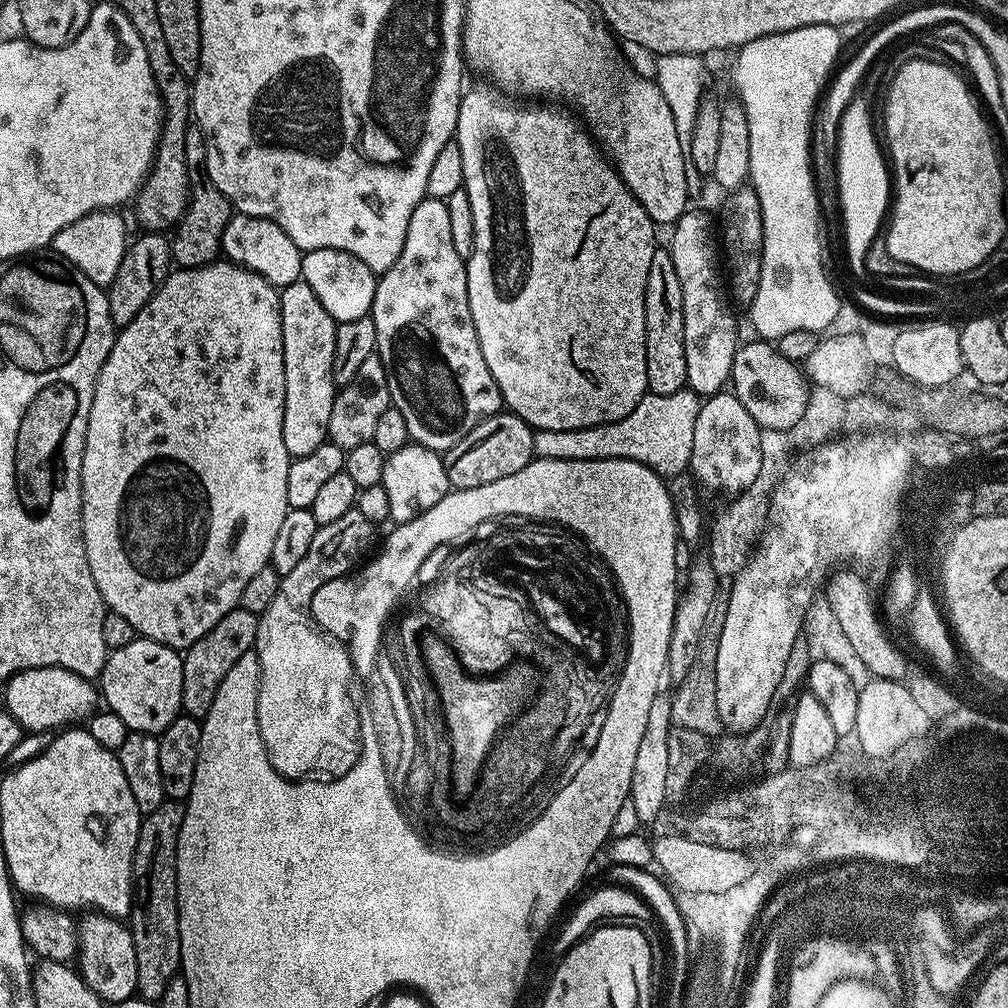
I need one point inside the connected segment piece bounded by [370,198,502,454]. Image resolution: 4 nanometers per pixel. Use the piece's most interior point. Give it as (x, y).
(425, 335)

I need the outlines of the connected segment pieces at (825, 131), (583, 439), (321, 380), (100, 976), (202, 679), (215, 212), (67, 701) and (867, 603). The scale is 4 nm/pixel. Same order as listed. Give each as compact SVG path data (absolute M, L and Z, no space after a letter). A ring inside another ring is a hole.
M932 4L922 8L910 10L894 20L886 23L880 30L876 31L862 46L862 48L839 70L835 73L827 92L825 93L822 102L822 112L824 108L824 117L819 117L818 130L822 132L822 160L815 159L813 161L813 177L816 181L816 194L819 198L821 217L823 218L824 234L827 243L840 246L843 243L843 231L840 221L841 207L840 207L840 190L839 190L839 171L837 163L835 162L839 145L839 129L840 120L844 116L845 110L848 109L849 102L851 102L859 93L859 86L865 78L870 66L874 60L883 52L884 48L890 45L896 38L916 32L921 29L927 30L935 27L938 24L954 23L962 25L964 22L965 5L956 4Z
M687 386L681 392L675 392L669 396L648 392L638 402L638 406L634 406L634 410L630 410L630 414L609 424L599 424L578 430L533 431L534 453L541 460L612 460L616 455L631 455L639 457L641 460L651 460L653 463L667 463L667 460L670 460L671 470L678 469L688 459L693 420L698 416L701 403L701 397Z
M303 279L283 285L279 293L286 374L282 442L286 442L289 457L295 458L318 450L318 446L328 440L330 410L338 391L338 385L332 378L337 321L332 319L326 306L318 302L318 294L314 294Z
M103 914L87 915L86 920L80 920L78 931L80 934L80 951L78 956L78 971L84 981L98 994L105 1005L115 1006L123 1000L131 1000L137 995L136 983L138 982L138 958L134 958L134 938L132 929L127 923Z
M237 606L214 626L198 642L194 642L183 653L184 665L182 666L182 702L181 709L187 715L193 716L198 721L203 721L206 714L210 714L210 706L214 706L214 694L218 694L218 686L222 686L222 678L230 674L230 666L242 658L242 654L253 651L258 630L257 613Z
M189 126L186 130L186 138L184 139L184 162L188 168L188 183L190 191L187 193L186 207L175 225L174 233L170 243L172 246L172 258L177 269L182 268L201 268L203 264L213 263L221 255L220 235L224 232L228 219L234 215L232 204L225 198L218 189L208 179L203 167L206 158L206 146L204 145L204 135L202 130L195 126Z
M27 668L24 672L15 672L8 677L3 688L3 707L25 733L63 729L72 722L70 720L91 713L94 708L92 703L98 700L98 692L91 679L65 668Z
M837 571L831 577L828 588L828 600L831 610L837 615L838 620L844 624L848 637L848 647L853 656L860 659L867 673L875 679L905 681L908 672L908 664L905 656L890 642L886 636L878 618L874 600L870 593L862 592L860 588L859 571Z

